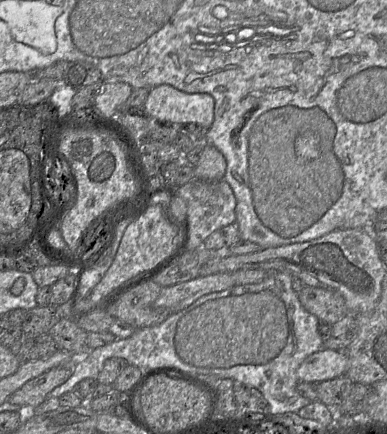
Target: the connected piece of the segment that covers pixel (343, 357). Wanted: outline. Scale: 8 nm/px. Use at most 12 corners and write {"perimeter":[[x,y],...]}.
{"perimeter":[[324,348],[305,358],[299,381],[319,383],[346,373],[345,350]]}

